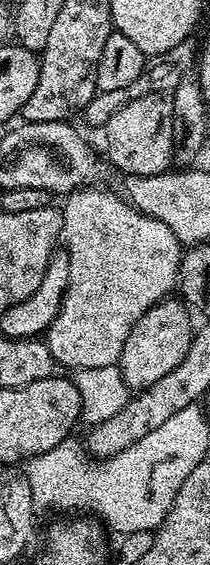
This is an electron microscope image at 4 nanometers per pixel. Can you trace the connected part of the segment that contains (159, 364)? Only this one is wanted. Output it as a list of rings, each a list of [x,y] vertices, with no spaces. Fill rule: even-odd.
[[[167,298],[154,304],[140,317],[128,334],[122,352],[118,355],[117,366],[130,390],[141,390],[160,382],[164,374],[172,374],[190,349],[192,327],[187,305],[178,298]]]

